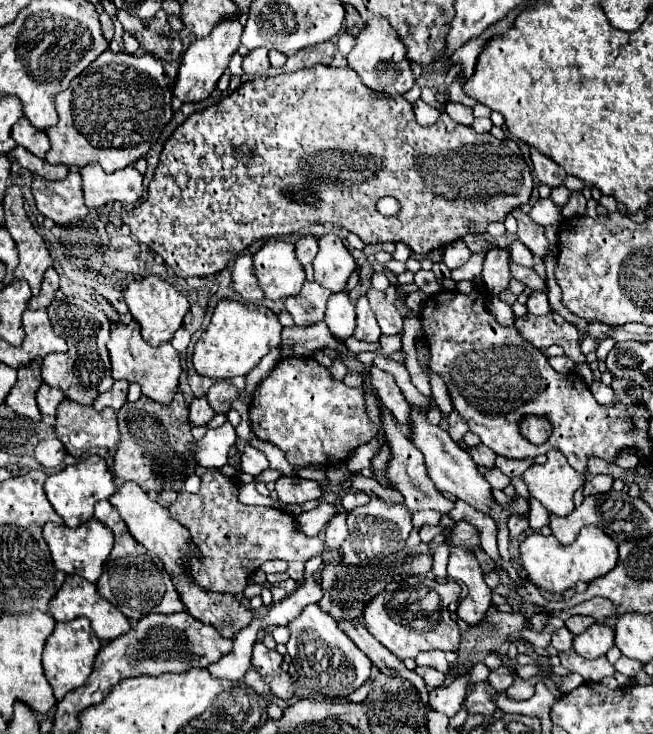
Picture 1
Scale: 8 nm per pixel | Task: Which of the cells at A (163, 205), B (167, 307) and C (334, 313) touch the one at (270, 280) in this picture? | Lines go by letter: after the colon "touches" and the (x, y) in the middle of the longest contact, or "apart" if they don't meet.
A: touches (273, 238)
B: apart
C: apart

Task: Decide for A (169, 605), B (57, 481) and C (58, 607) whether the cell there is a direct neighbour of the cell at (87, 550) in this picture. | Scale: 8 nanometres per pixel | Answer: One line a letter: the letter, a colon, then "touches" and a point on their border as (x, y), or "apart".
A: touches (112, 546)
B: touches (78, 526)
C: touches (83, 578)

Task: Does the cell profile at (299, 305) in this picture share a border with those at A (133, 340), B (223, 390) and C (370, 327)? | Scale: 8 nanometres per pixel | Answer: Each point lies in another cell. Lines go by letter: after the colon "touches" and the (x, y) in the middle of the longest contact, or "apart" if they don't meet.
A: apart
B: apart
C: apart

